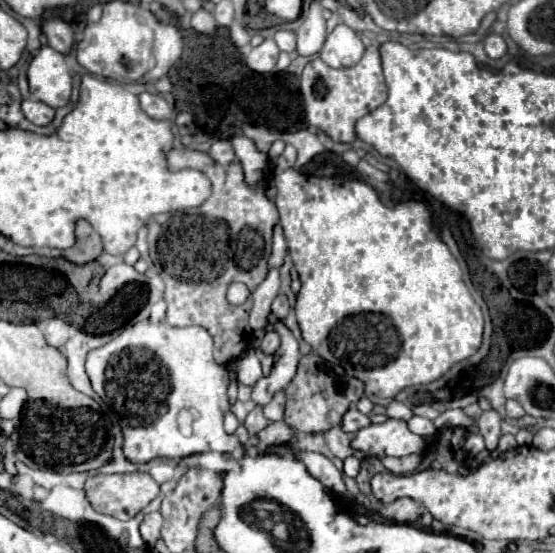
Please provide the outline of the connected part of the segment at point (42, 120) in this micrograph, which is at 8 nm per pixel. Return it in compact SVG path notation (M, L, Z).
M25 99L23 105L21 105L21 109L23 109L25 117L27 117L31 123L35 123L35 125L49 125L49 123L53 121L53 117L55 117L55 111L53 111L49 105L41 103L41 101Z

